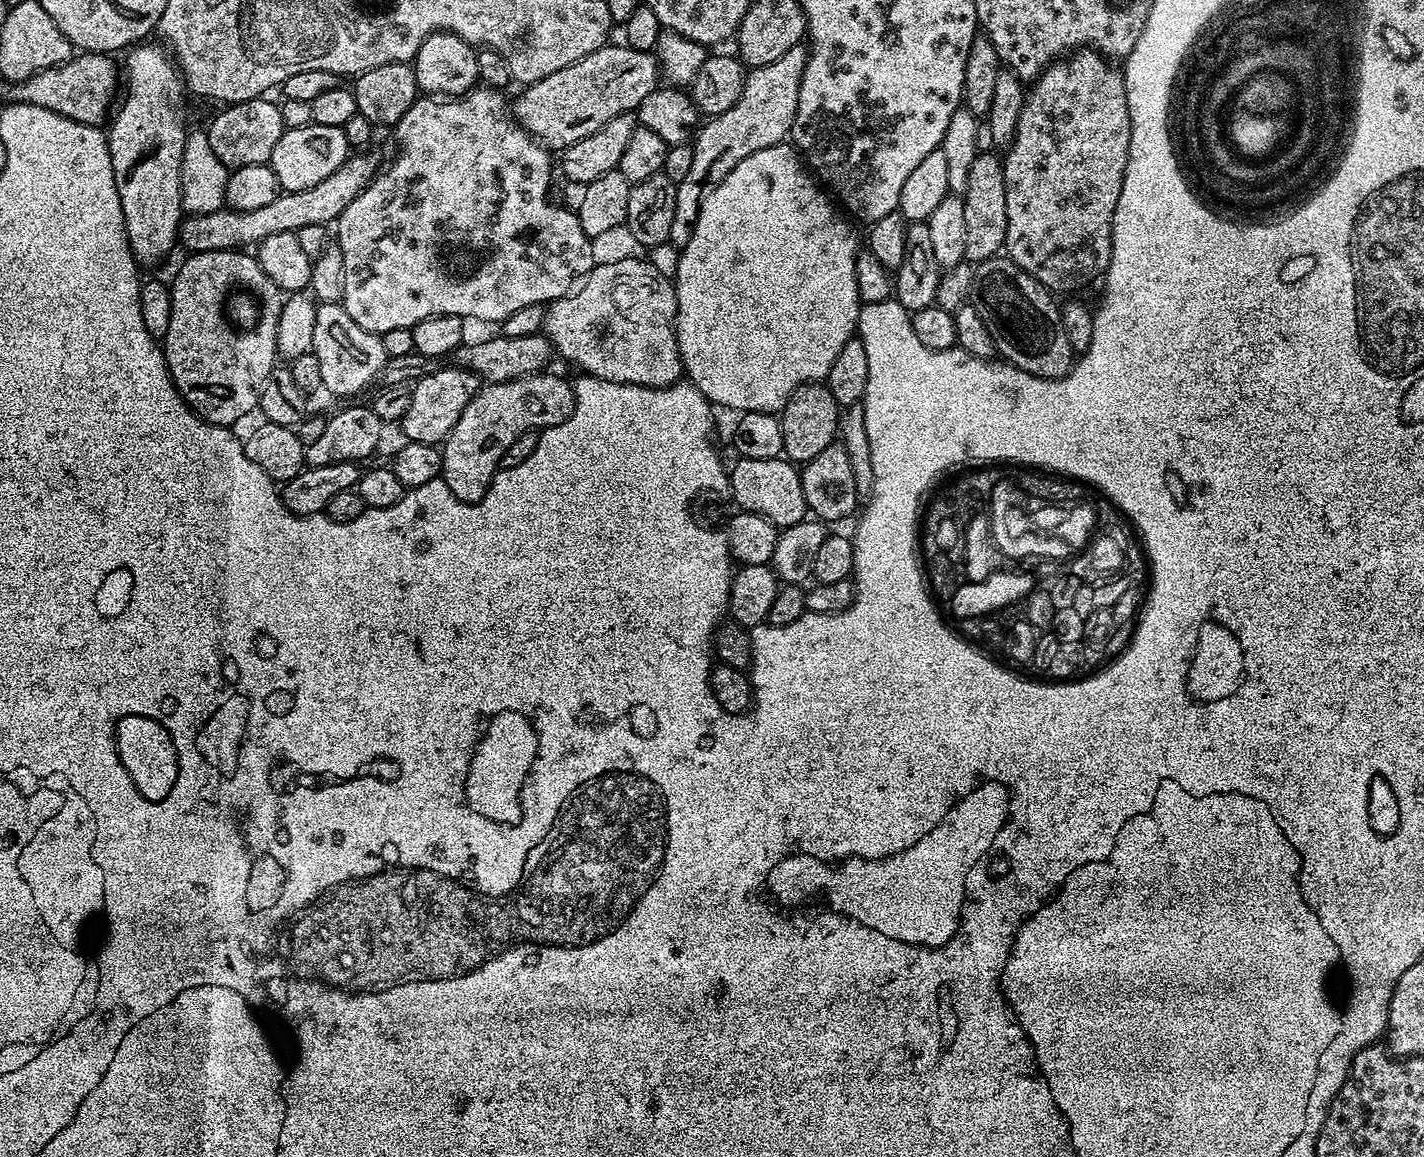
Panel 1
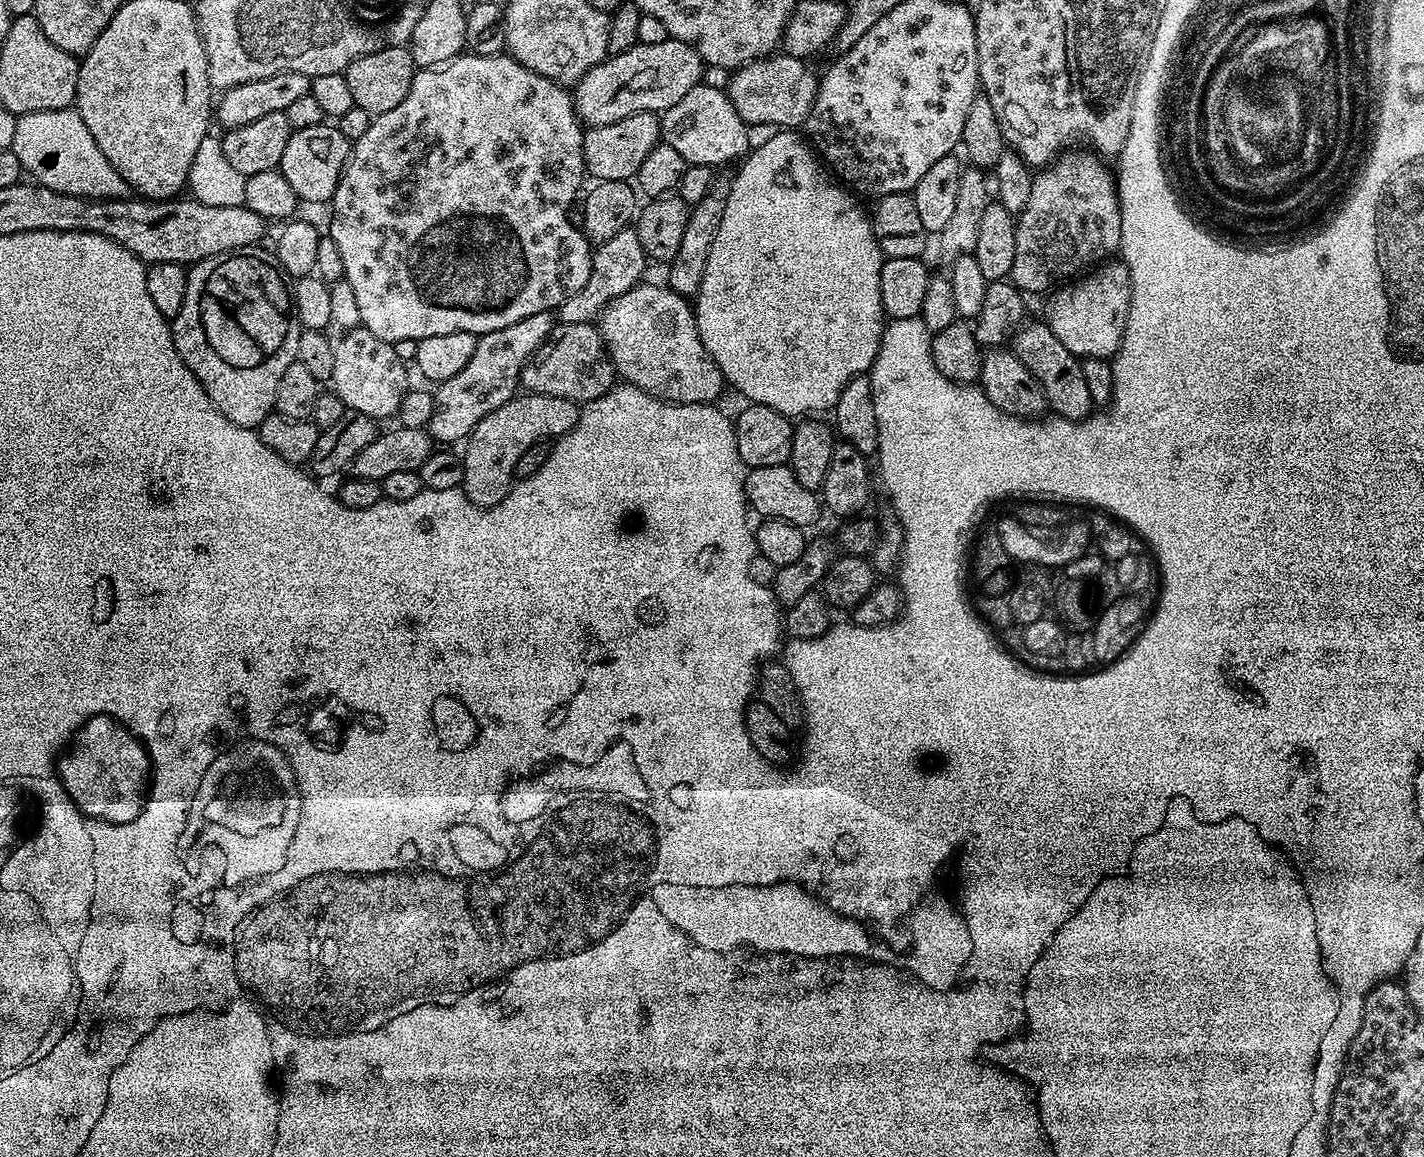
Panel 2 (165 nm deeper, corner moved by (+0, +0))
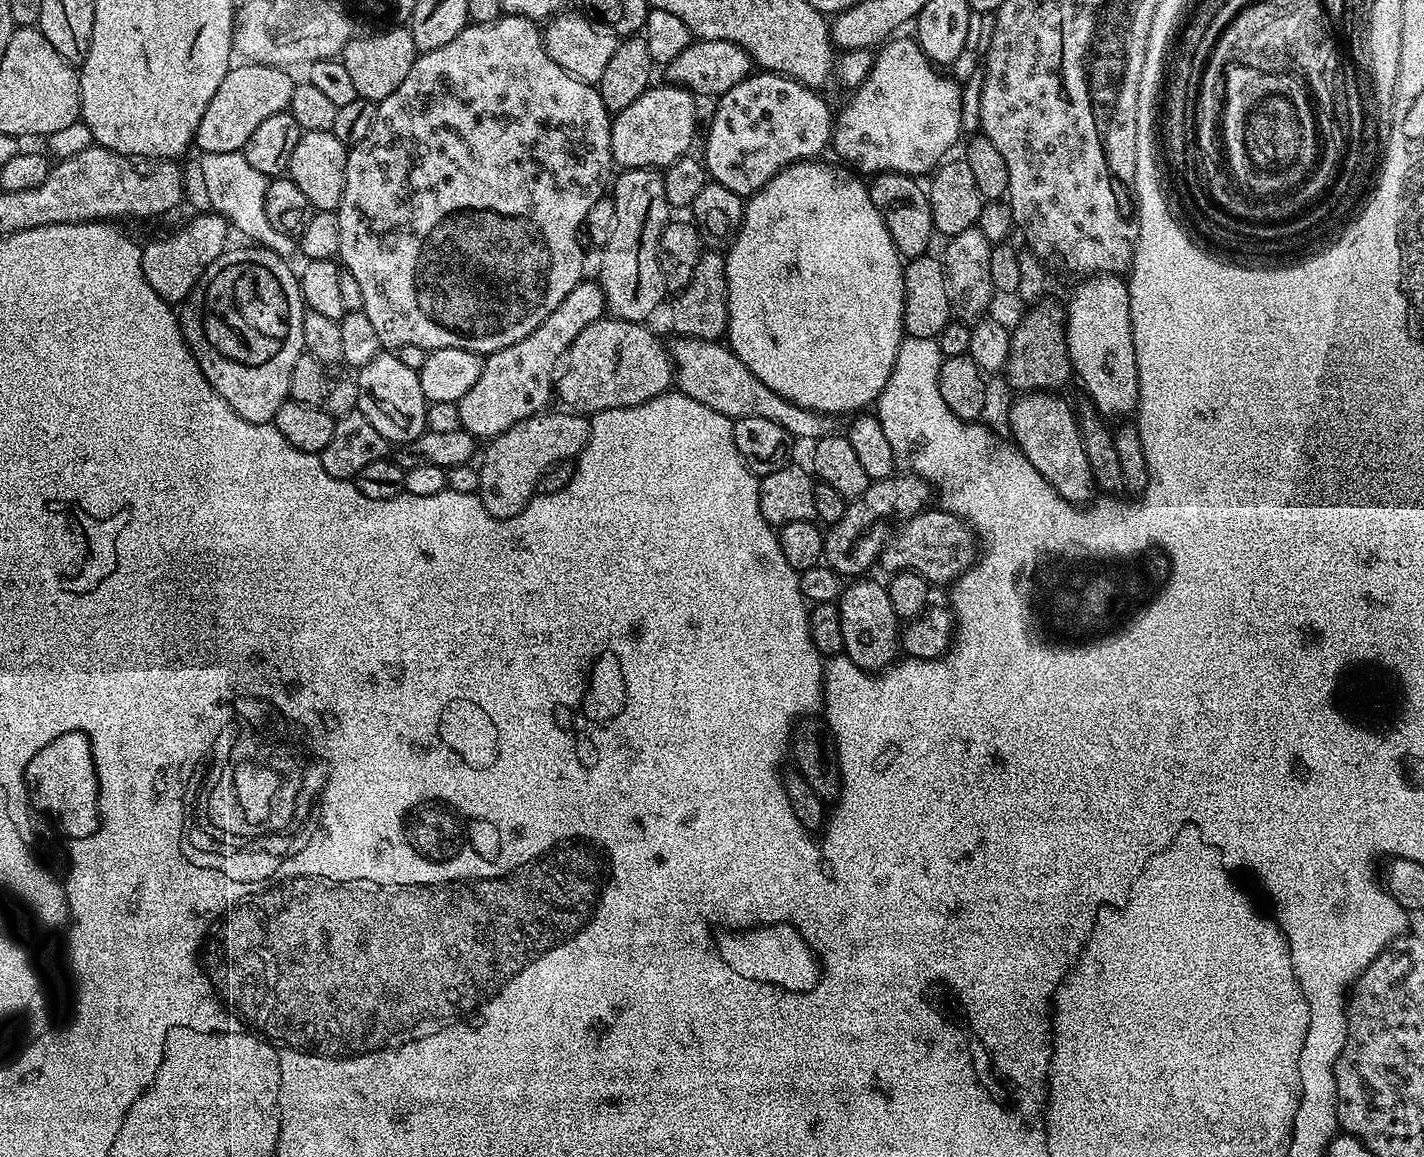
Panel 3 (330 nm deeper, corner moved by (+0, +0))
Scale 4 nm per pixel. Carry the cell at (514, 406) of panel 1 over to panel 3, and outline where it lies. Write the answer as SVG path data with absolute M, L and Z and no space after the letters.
M545 410L539 416L531 416L506 430L502 434L491 437L487 441L488 449L483 452L478 460L480 469L480 491L478 493L482 506L486 506L488 515L494 518L514 518L524 507L529 504L532 497L537 495L540 479L558 462L563 460L575 461L588 444L588 430L590 420L587 415L577 414L571 410L552 412Z

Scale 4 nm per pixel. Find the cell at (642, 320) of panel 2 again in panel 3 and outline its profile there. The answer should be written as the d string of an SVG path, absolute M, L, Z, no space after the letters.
M676 338L673 341L673 344L670 344L670 355L674 365L674 384L679 392L686 394L686 398L694 398L694 402L702 402L702 406L710 406L710 410L718 410L718 414L728 417L731 421L738 418L770 418L770 422L778 422L778 426L787 430L789 437L801 436L809 442L815 442L833 431L831 415L803 408L782 398L782 394L774 394L774 390L770 390L766 382L754 378L754 374L750 374L748 367L735 356L731 348L723 343L687 338Z

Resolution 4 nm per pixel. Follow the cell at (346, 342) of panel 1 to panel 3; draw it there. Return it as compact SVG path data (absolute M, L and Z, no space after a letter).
M381 351L366 366L358 369L358 411L370 418L370 426L388 440L389 445L403 446L414 442L428 427L426 422L426 401L422 394L419 372L409 370L391 351Z

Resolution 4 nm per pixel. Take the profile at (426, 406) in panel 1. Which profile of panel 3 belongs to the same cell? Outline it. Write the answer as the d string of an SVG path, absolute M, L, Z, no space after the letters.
M595 279L587 280L576 284L574 290L570 290L570 294L566 294L566 298L558 302L555 310L534 331L526 334L526 338L484 356L482 374L478 374L478 382L474 382L474 386L470 386L470 390L466 390L466 394L462 394L458 402L460 427L477 438L491 438L510 430L510 426L526 418L539 416L549 407L548 399L553 399L554 396L554 373L570 342L574 342L574 338L578 338L578 334L586 330L586 326L601 319L606 312L604 292L600 289L599 283Z

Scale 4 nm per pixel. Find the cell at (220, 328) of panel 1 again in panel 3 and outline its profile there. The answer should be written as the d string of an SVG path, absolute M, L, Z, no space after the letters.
M244 246L226 250L202 274L194 290L184 301L178 312L180 328L188 349L198 362L206 382L218 390L218 394L246 422L271 424L278 414L278 406L289 399L290 374L294 362L304 352L302 318L306 311L304 297L300 294L297 273L287 259L274 254L268 248Z

